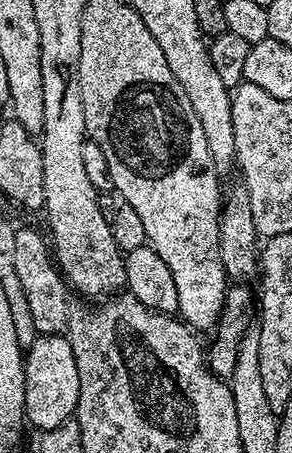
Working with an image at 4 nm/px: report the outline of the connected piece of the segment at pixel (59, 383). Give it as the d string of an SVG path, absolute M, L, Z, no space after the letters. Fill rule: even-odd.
M39 334L25 352L25 404L23 413L35 430L52 430L74 415L79 399L77 360L73 360L73 348L63 334Z

